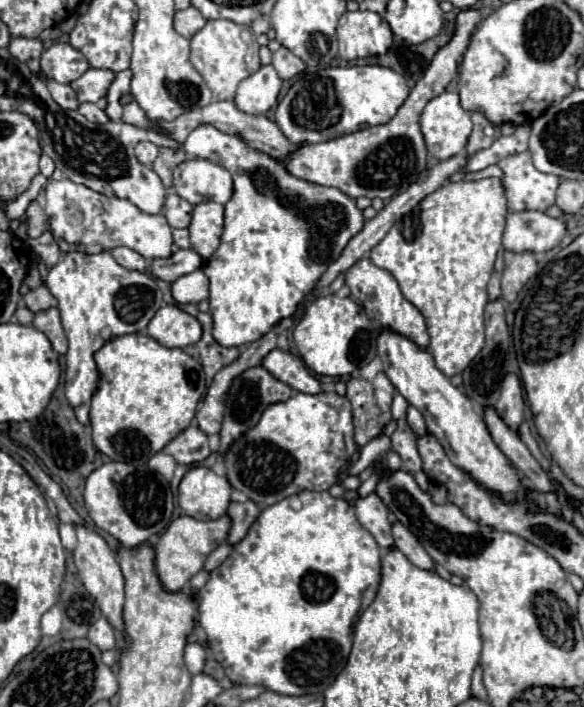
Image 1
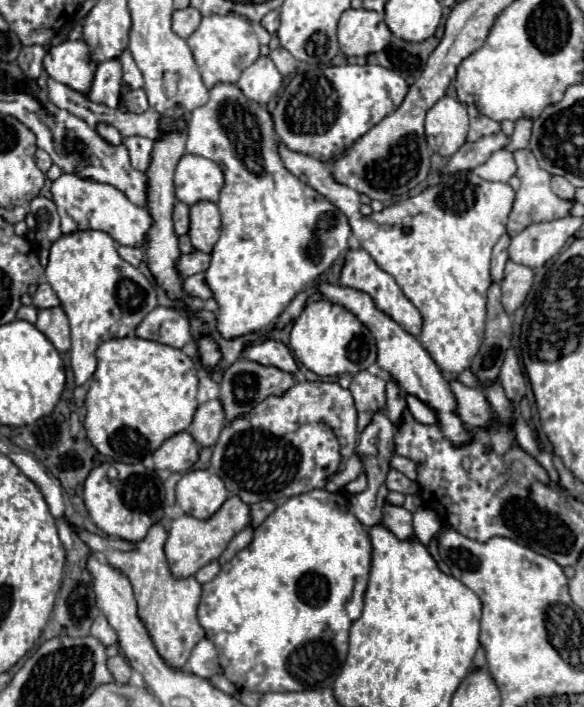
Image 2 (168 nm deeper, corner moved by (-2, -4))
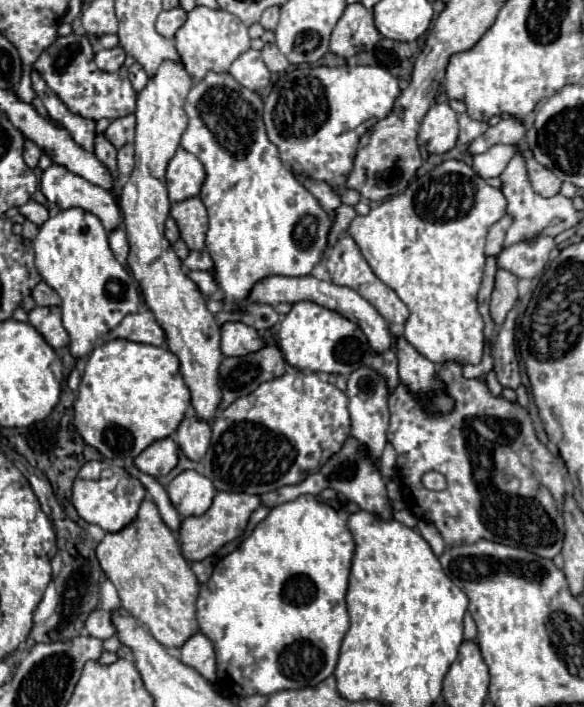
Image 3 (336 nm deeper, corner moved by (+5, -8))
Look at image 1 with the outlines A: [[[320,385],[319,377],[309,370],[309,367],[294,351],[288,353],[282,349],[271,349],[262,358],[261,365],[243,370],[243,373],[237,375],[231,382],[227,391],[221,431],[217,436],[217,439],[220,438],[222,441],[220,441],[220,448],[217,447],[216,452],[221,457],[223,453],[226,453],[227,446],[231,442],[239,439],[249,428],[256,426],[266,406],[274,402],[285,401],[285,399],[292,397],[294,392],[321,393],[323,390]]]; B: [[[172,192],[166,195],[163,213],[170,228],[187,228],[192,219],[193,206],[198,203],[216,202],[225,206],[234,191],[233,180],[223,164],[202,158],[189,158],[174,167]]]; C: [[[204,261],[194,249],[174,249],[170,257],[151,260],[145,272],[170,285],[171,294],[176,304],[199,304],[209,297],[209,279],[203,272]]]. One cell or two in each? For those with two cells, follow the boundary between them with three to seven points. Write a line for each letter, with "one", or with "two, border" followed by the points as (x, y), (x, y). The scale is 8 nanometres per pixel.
A: two, border (260, 366), (266, 368), (294, 391)
B: two, border (172, 191), (187, 200), (192, 206)
C: two, border (201, 267), (183, 274), (170, 285)

